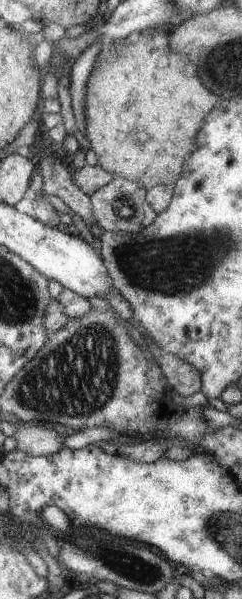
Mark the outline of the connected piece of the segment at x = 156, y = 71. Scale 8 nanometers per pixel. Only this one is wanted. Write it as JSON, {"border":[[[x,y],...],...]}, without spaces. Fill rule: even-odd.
{"border":[[[149,31],[143,33],[133,32],[123,40],[112,41],[104,45],[101,53],[98,55],[94,68],[88,77],[86,87],[87,94],[85,97],[85,115],[86,115],[86,137],[90,143],[90,149],[93,149],[98,157],[98,164],[114,176],[118,175],[124,180],[139,182],[146,190],[150,190],[155,186],[173,186],[182,176],[182,171],[186,165],[188,157],[195,151],[196,138],[200,128],[203,127],[203,119],[219,102],[220,97],[211,93],[199,79],[196,73],[194,63],[191,63],[185,56],[179,55],[170,49],[169,33],[167,31],[155,31],[151,34]]]}

